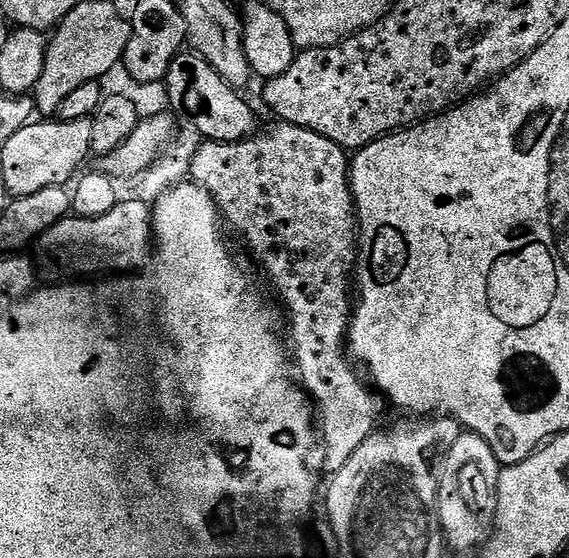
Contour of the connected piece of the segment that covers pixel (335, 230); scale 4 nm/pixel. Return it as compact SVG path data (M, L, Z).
M283 120L273 123L273 126L265 130L263 127L247 140L235 144L201 141L198 152L194 152L190 178L208 189L223 221L229 227L232 225L248 241L249 248L256 253L265 272L276 281L277 288L289 302L288 314L292 317L293 334L291 345L294 350L296 345L297 350L294 358L312 384L311 393L319 411L321 408L328 421L328 435L322 438L322 458L326 466L328 461L329 471L335 472L346 464L346 460L350 460L350 456L354 456L354 452L358 452L358 447L366 439L376 433L381 425L380 413L386 407L385 395L375 389L372 391L352 371L344 355L344 337L349 337L350 323L354 318L354 271L358 266L358 219L352 197L350 158L343 146L306 126L295 126L293 122Z

